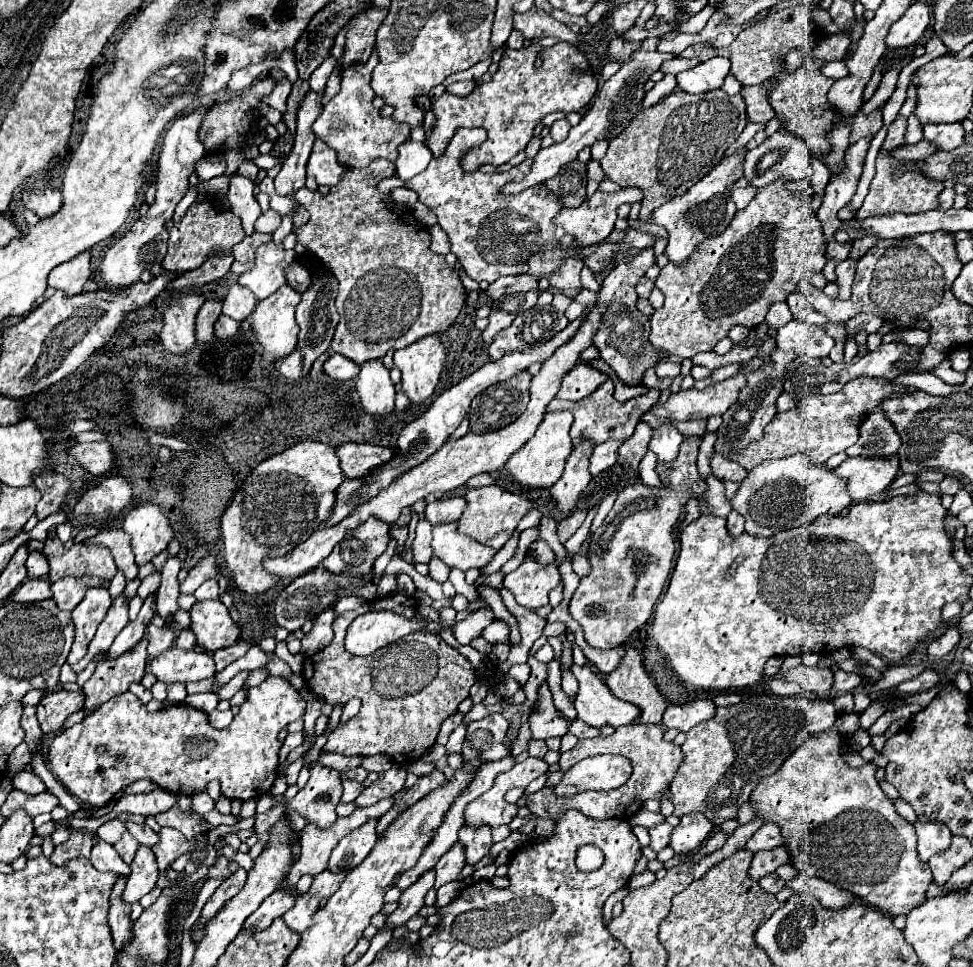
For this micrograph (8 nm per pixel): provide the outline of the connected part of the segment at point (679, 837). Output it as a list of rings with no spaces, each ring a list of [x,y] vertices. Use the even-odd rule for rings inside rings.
[[[689,813],[681,817],[681,823],[677,827],[673,827],[669,847],[675,851],[675,855],[691,853],[705,843],[713,829],[715,829],[713,823],[705,815]]]

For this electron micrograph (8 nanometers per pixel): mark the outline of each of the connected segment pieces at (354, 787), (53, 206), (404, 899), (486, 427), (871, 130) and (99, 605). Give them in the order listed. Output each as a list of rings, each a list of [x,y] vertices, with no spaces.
[[[343,779],[343,797],[341,797],[341,801],[343,803],[355,801],[361,795],[363,789],[365,789],[365,785],[359,783],[359,781],[355,781],[355,779]]]
[[[53,187],[43,189],[25,189],[23,191],[23,205],[35,211],[39,217],[51,217],[61,209],[61,191]]]
[[[427,871],[417,883],[405,889],[399,899],[399,909],[387,917],[385,927],[399,927],[407,923],[415,913],[419,913],[421,907],[425,905],[425,895],[433,887],[433,883],[435,883],[435,873]]]
[[[521,371],[509,381],[491,385],[481,397],[475,397],[469,411],[471,431],[497,431],[513,423],[527,409],[531,379],[529,371]]]
[[[875,109],[869,115],[863,115],[857,111],[857,117],[853,117],[853,137],[849,139],[851,145],[853,141],[859,141],[861,137],[875,137],[875,133],[883,127],[883,115],[881,109]]]
[[[91,588],[85,594],[83,601],[73,609],[71,615],[75,623],[75,641],[67,657],[69,665],[75,665],[87,655],[87,647],[95,637],[95,629],[103,621],[111,603],[107,589]]]

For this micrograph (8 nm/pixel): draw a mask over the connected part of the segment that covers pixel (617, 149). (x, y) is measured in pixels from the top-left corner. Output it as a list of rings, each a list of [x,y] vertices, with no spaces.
[[[715,89],[699,95],[675,91],[665,99],[661,99],[655,107],[641,109],[641,113],[631,121],[625,133],[621,133],[617,139],[609,143],[607,155],[601,159],[599,165],[605,177],[609,177],[613,183],[643,189],[639,221],[649,223],[653,209],[661,207],[665,201],[671,201],[673,197],[685,195],[687,189],[695,185],[695,181],[705,177],[723,159],[723,153],[737,141],[745,125],[747,125],[747,111],[741,95],[731,97],[723,89]]]

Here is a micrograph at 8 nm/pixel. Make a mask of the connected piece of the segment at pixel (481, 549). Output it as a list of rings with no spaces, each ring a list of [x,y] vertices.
[[[455,521],[449,525],[433,527],[433,555],[439,557],[445,565],[467,571],[471,567],[485,567],[497,553],[493,547],[487,547],[471,537],[465,537],[457,531]]]

